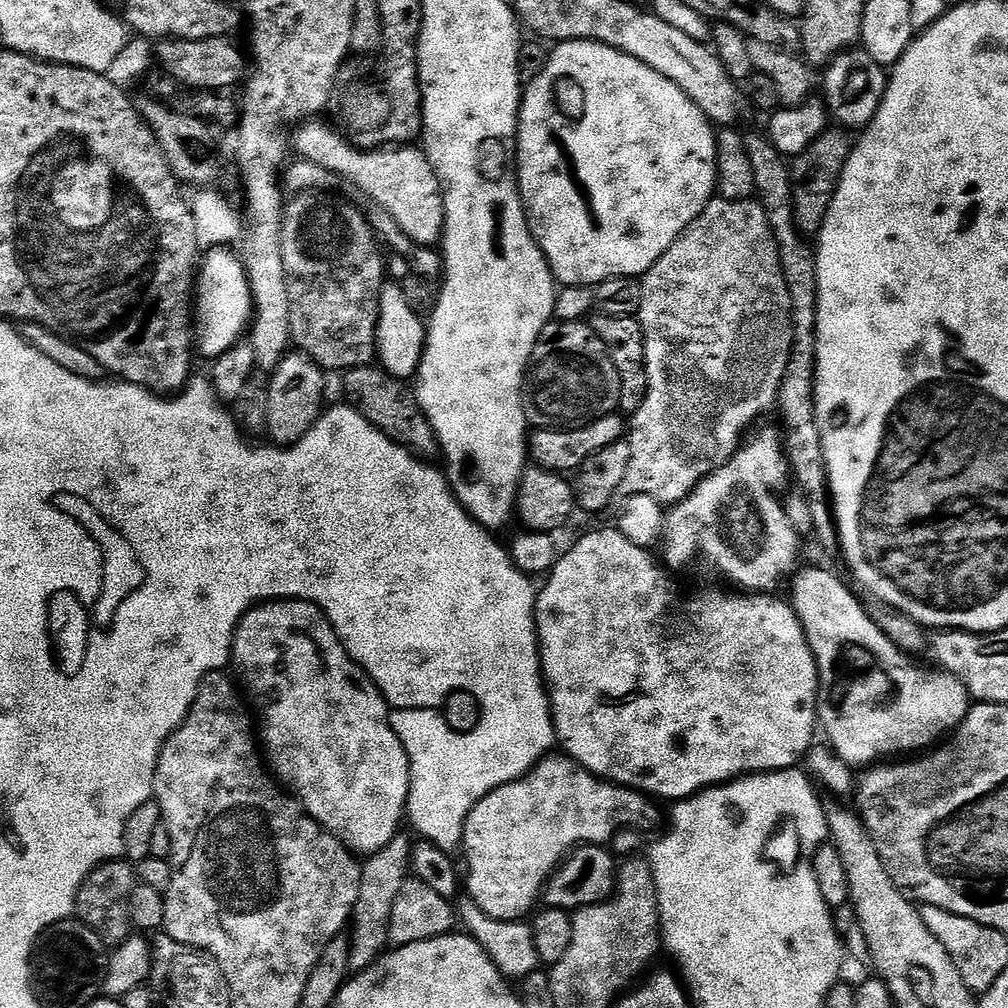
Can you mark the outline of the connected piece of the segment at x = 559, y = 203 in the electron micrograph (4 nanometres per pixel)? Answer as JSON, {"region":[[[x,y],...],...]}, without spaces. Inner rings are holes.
{"region":[[[566,40],[555,45],[548,52],[542,74],[534,78],[523,89],[520,101],[520,118],[516,121],[516,151],[514,153],[514,175],[520,190],[520,201],[528,219],[528,228],[536,239],[548,265],[552,278],[560,286],[582,286],[592,288],[603,280],[619,276],[643,277],[644,273],[670,250],[677,240],[694,221],[716,192],[716,132],[711,120],[670,78],[662,78],[658,70],[650,70],[646,62],[630,58],[630,54],[614,50],[596,40]]]}

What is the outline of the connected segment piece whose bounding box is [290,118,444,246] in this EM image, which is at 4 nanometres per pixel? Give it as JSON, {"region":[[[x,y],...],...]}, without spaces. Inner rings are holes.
{"region":[[[309,118],[303,123],[299,125],[295,129],[296,133],[291,133],[290,136],[290,144],[294,149],[295,155],[299,157],[301,160],[309,160],[312,163],[317,163],[318,166],[325,167],[326,170],[332,171],[336,175],[340,175],[344,182],[350,183],[354,186],[355,191],[357,193],[361,192],[362,197],[367,198],[369,200],[373,200],[378,203],[398,222],[398,226],[402,228],[402,233],[406,234],[406,237],[413,240],[414,243],[436,246],[439,245],[440,237],[444,235],[444,192],[440,189],[440,183],[438,182],[438,174],[434,170],[434,166],[430,166],[430,162],[428,161],[428,156],[423,150],[423,147],[420,146],[389,146],[386,148],[369,148],[367,150],[363,148],[357,148],[355,144],[352,143],[351,140],[348,139],[347,136],[344,135],[343,131],[337,130],[335,127],[331,128],[328,124],[323,124],[320,121],[320,118]]]}

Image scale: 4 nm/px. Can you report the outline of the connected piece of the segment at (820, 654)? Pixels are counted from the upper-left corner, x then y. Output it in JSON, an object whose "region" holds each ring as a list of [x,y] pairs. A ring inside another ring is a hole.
{"region":[[[802,568],[791,577],[790,603],[804,627],[808,645],[816,659],[820,675],[818,720],[833,751],[851,766],[872,766],[885,758],[923,753],[955,732],[970,707],[968,688],[949,672],[931,672],[916,664],[920,662],[907,652],[900,652],[898,646],[878,630],[868,616],[867,607],[863,603],[860,605],[859,598],[834,573],[824,568]]]}

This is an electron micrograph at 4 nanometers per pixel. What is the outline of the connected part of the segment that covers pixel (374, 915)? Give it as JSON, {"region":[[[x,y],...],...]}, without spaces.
{"region":[[[398,834],[393,840],[386,842],[382,850],[378,850],[363,861],[358,886],[358,902],[352,911],[350,924],[348,966],[353,973],[363,972],[365,968],[375,964],[389,947],[390,914],[394,910],[394,901],[398,898],[398,893],[410,876],[412,845],[411,839],[407,840],[404,834]]]}

